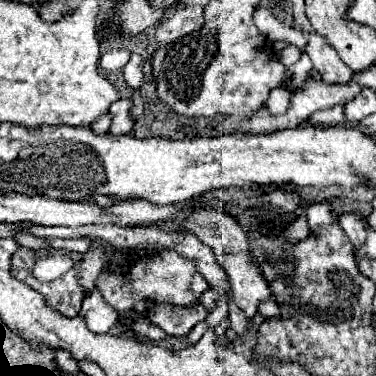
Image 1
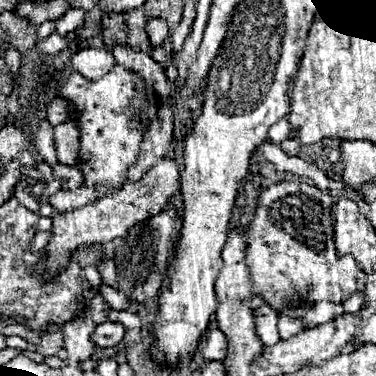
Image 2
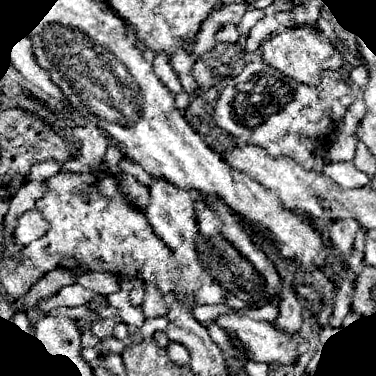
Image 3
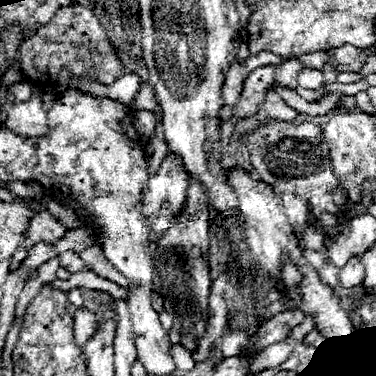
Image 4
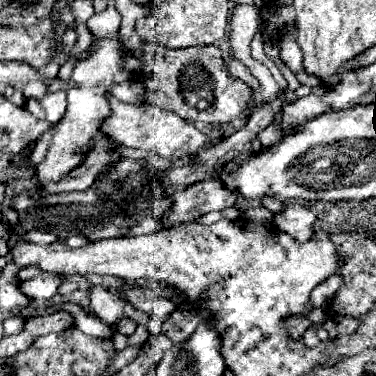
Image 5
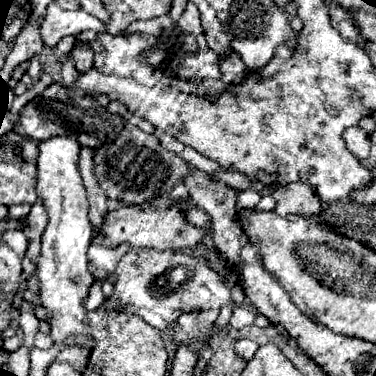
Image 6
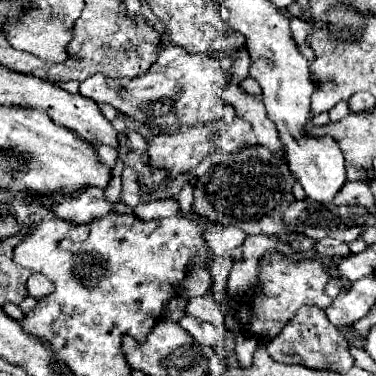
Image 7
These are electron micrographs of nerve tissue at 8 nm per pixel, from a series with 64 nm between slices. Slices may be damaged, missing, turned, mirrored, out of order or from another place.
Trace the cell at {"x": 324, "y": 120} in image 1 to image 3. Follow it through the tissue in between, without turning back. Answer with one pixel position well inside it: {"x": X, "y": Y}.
{"x": 342, "y": 233}

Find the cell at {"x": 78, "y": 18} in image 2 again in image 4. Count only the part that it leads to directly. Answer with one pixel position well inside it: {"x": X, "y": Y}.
{"x": 21, "y": 92}

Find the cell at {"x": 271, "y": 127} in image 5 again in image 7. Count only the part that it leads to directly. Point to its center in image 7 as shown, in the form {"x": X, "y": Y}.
{"x": 109, "y": 155}

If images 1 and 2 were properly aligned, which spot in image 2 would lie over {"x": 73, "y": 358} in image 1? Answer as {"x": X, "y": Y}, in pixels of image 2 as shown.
{"x": 59, "y": 28}

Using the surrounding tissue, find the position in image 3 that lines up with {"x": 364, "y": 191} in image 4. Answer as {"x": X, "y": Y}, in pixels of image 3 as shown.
{"x": 332, "y": 87}

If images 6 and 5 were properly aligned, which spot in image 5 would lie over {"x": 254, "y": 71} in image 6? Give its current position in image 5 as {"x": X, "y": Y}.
{"x": 210, "y": 321}

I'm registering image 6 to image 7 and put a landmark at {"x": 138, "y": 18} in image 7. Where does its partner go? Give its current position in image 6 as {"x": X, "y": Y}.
{"x": 178, "y": 365}

